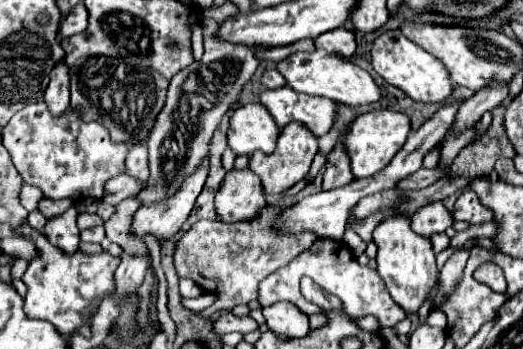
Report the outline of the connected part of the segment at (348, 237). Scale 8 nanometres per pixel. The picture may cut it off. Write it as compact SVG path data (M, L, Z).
M347 230L347 232L345 232L343 242L351 248L351 252L353 252L355 256L361 256L361 254L365 252L365 248L367 248L367 244L365 244L365 242L355 234L355 232L351 232L351 230Z

